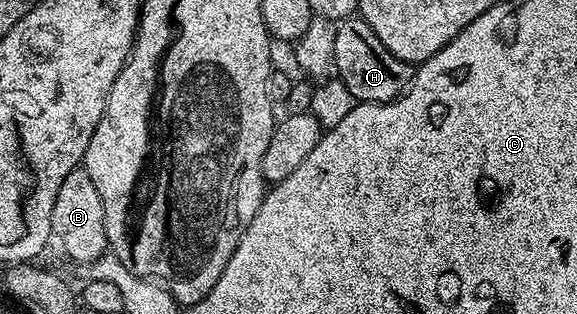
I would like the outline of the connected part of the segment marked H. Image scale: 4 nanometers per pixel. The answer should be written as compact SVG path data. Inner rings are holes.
M359 16L343 19L337 25L334 60L339 81L350 88L357 102L391 102L408 89L414 73L413 67L390 53L386 44L374 36L370 24L366 24Z

